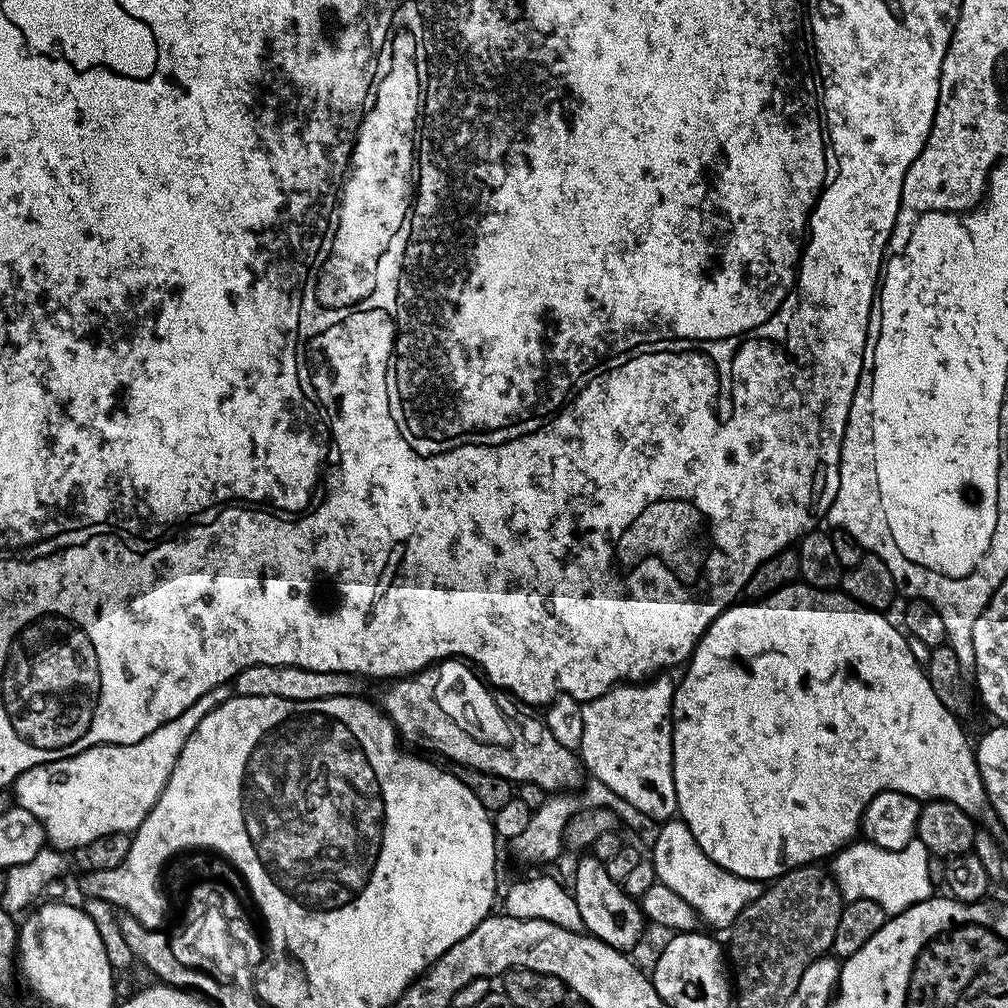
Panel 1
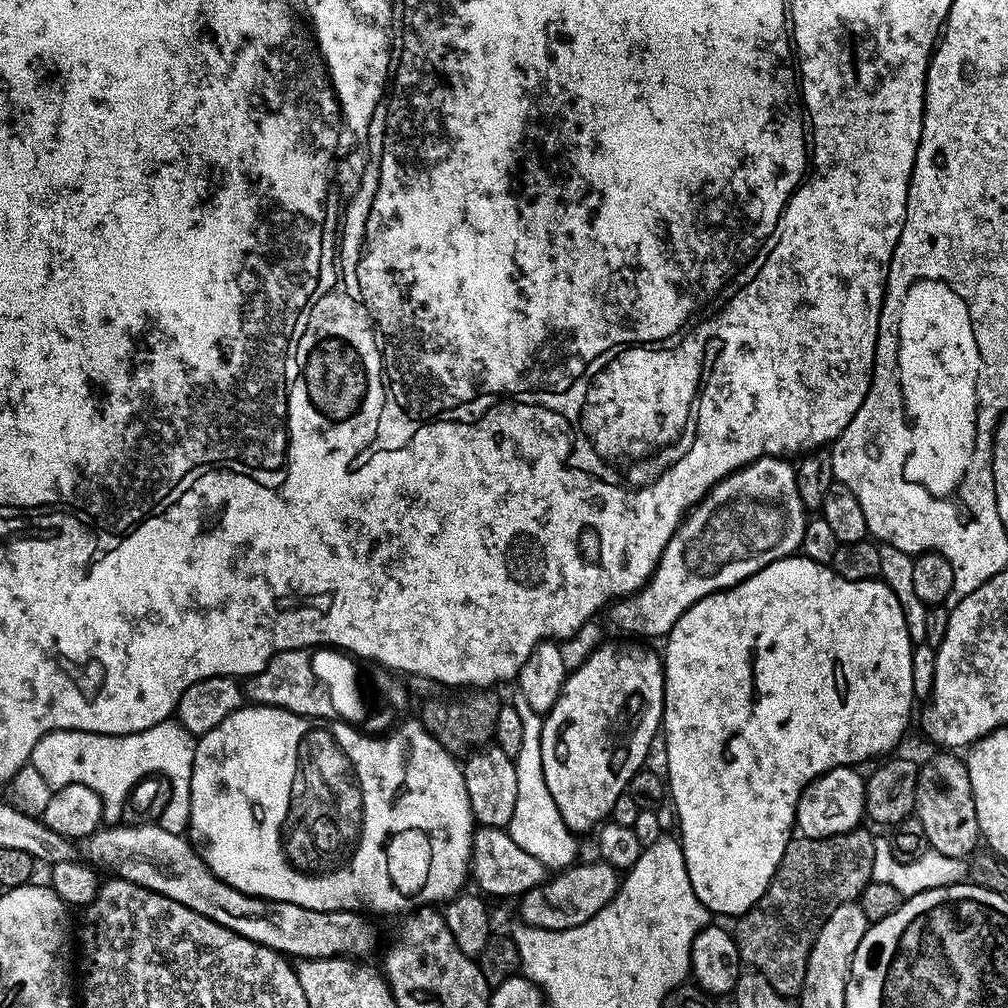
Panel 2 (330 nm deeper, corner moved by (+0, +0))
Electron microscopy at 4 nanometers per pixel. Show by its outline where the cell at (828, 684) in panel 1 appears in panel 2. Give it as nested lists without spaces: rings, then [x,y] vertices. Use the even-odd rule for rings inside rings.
[[[793,554],[782,558],[778,562],[770,562],[770,566],[758,570],[750,578],[746,578],[741,584],[736,584],[733,588],[723,588],[720,592],[715,592],[698,602],[694,602],[694,606],[686,609],[678,618],[678,622],[674,622],[674,626],[669,630],[666,637],[668,645],[665,646],[664,652],[662,648],[662,663],[664,665],[662,740],[664,736],[664,752],[668,755],[666,788],[670,793],[672,805],[676,807],[678,831],[680,830],[678,839],[684,849],[684,861],[686,862],[686,870],[690,874],[690,886],[694,886],[694,894],[698,894],[700,901],[708,907],[709,913],[716,915],[717,912],[720,916],[739,918],[756,905],[758,898],[762,898],[766,886],[770,886],[770,882],[774,878],[774,870],[778,870],[778,862],[782,862],[782,854],[786,850],[786,846],[793,838],[794,829],[796,828],[796,807],[800,801],[800,795],[804,793],[805,786],[811,780],[835,768],[860,766],[864,759],[873,759],[872,761],[875,761],[877,758],[887,757],[891,753],[888,751],[903,738],[904,731],[907,730],[908,723],[912,720],[912,704],[914,705],[911,684],[911,658],[914,640],[908,637],[908,620],[904,617],[904,608],[900,605],[900,600],[896,597],[895,590],[890,585],[883,584],[882,581],[883,579],[880,578],[875,580],[847,580],[842,578],[837,572],[833,572],[829,565],[814,562],[809,556],[803,554]]]

